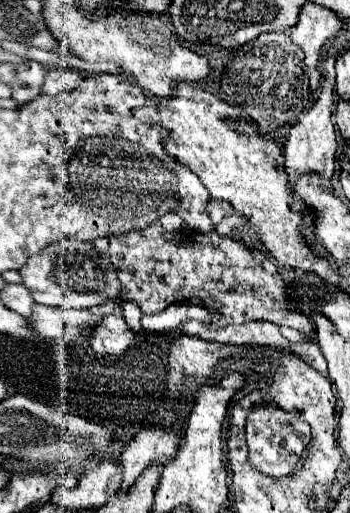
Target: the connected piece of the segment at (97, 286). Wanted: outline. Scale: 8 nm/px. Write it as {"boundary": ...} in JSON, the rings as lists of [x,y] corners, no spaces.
{"boundary":[[[64,238],[32,256],[20,268],[24,286],[32,292],[34,302],[58,308],[92,308],[106,302],[120,302],[120,280],[106,254],[98,252],[94,242]]]}

